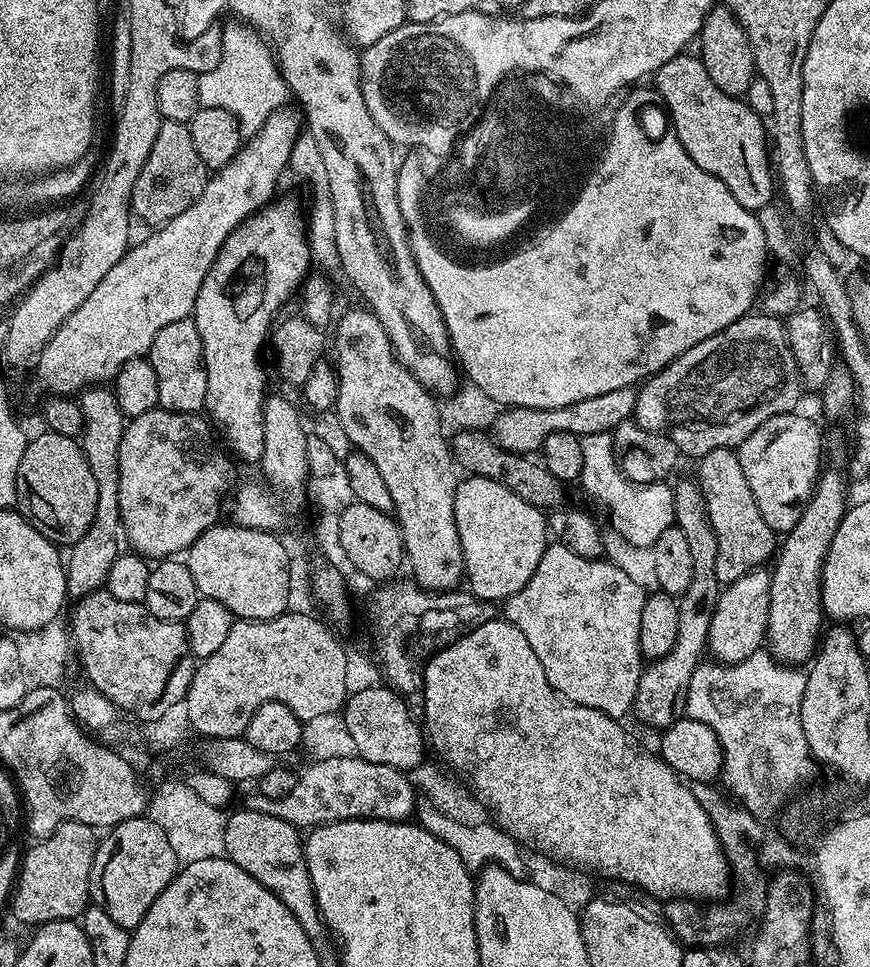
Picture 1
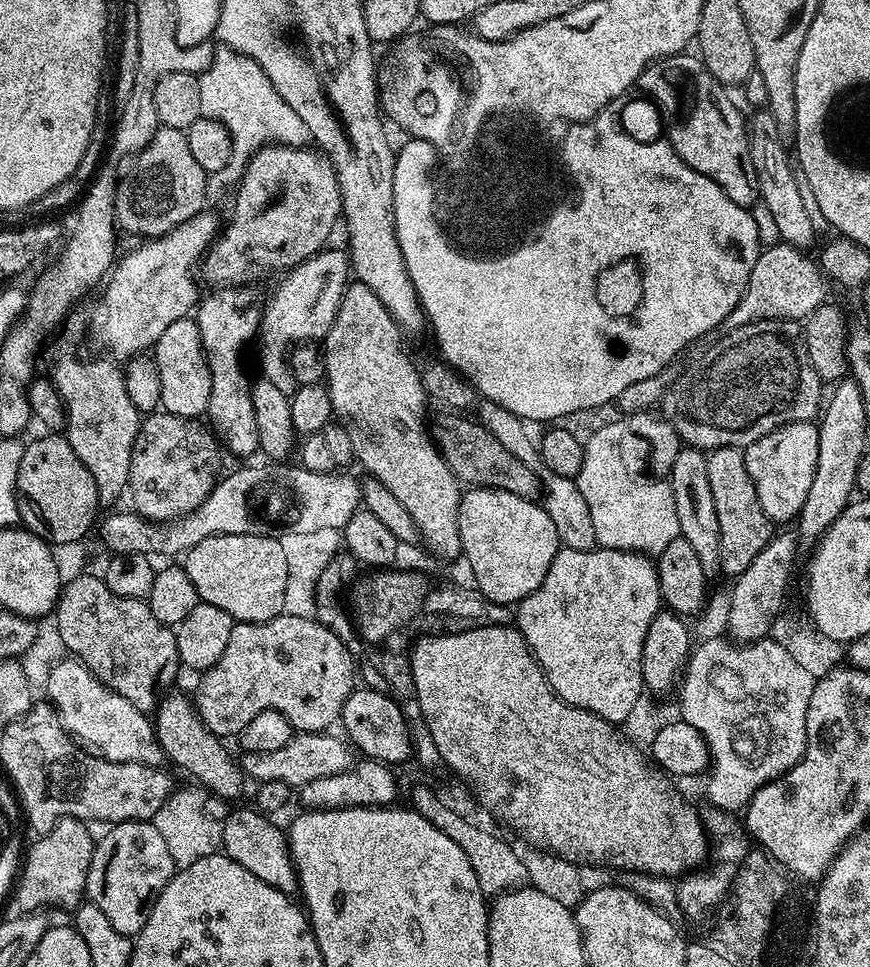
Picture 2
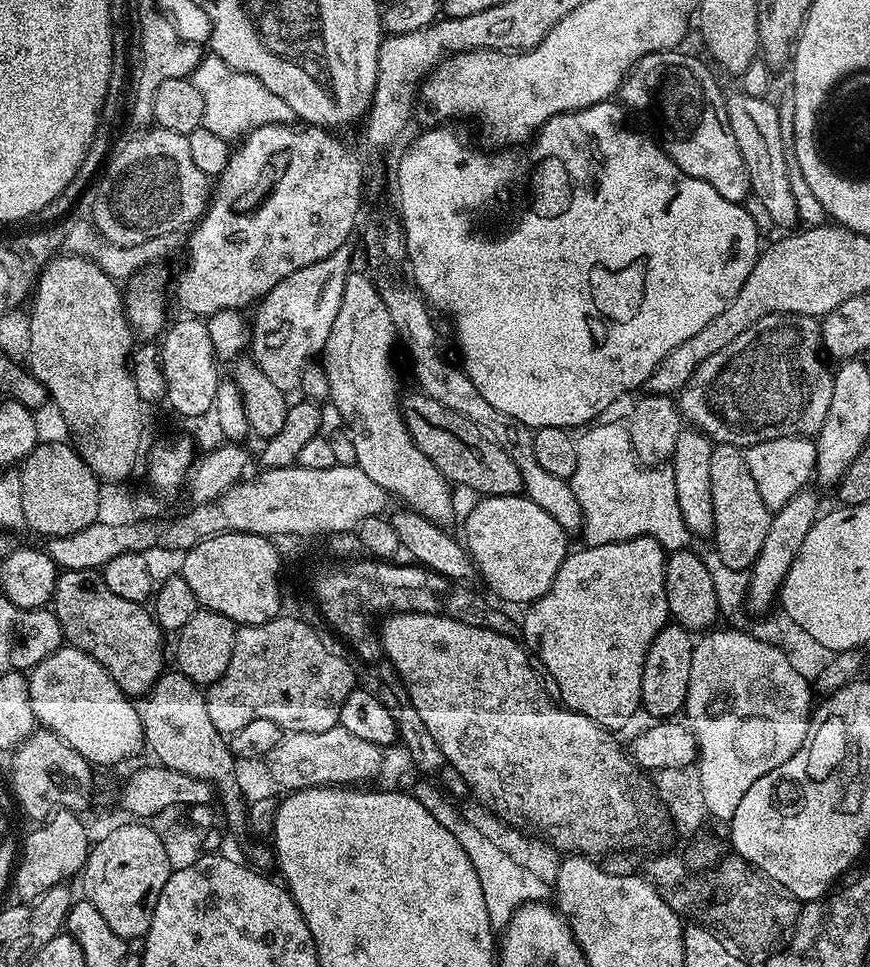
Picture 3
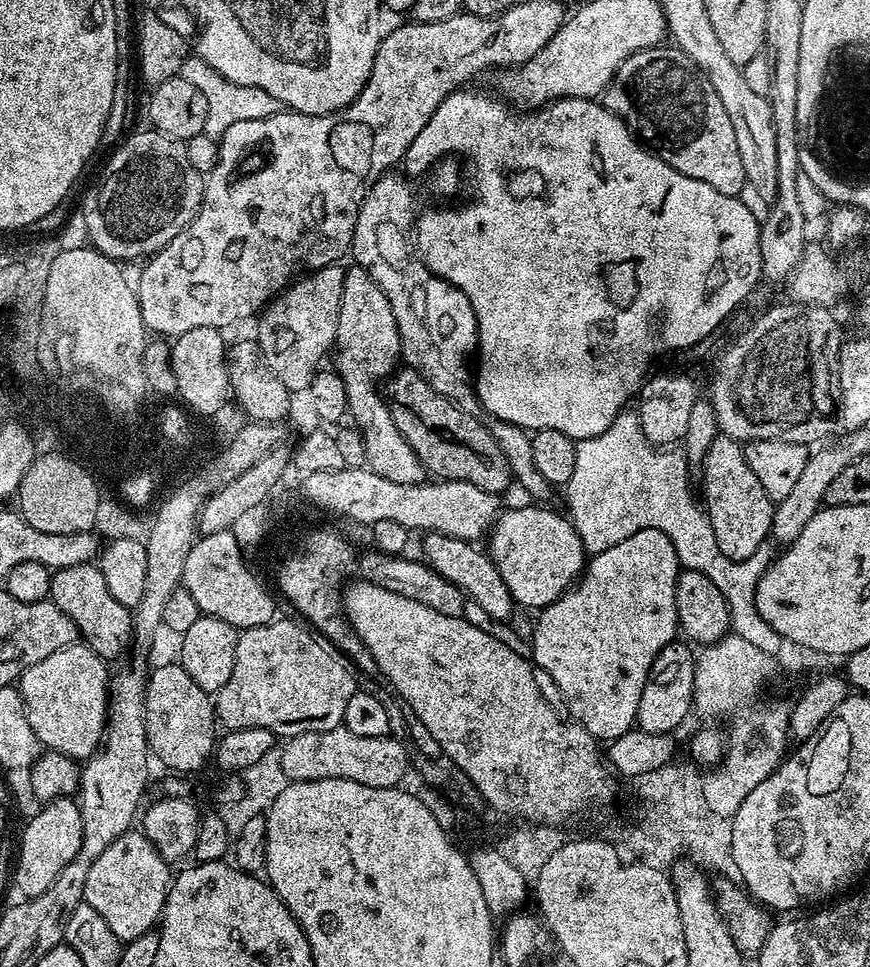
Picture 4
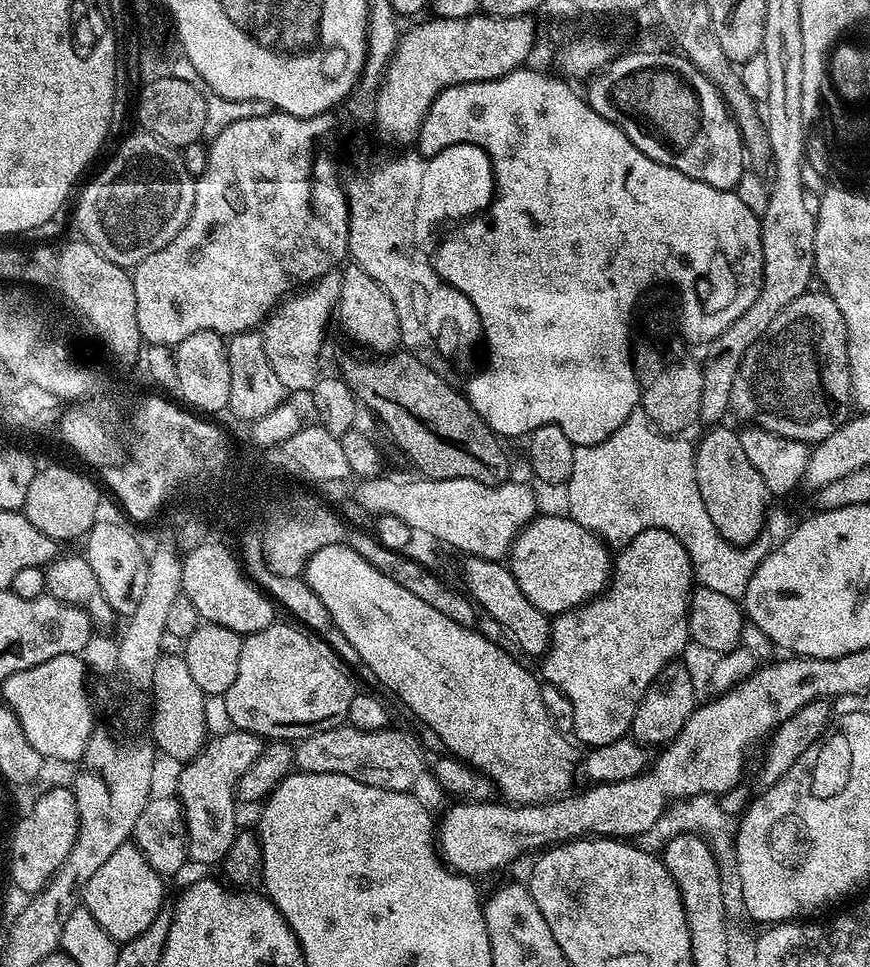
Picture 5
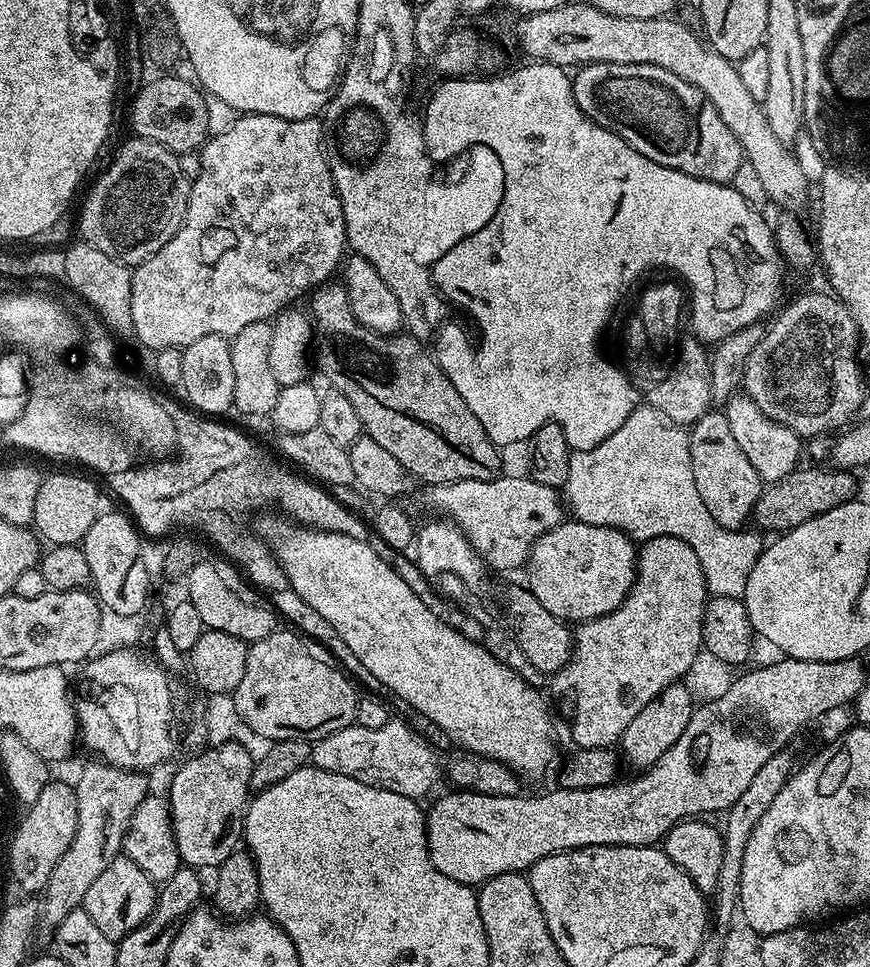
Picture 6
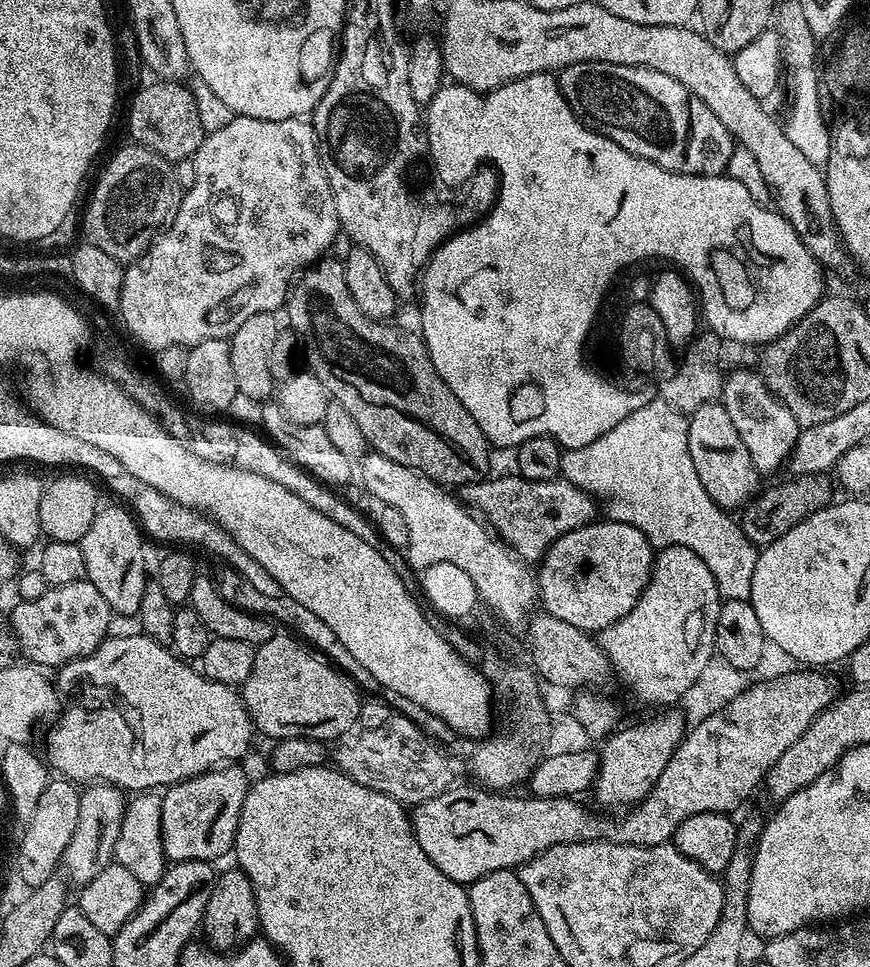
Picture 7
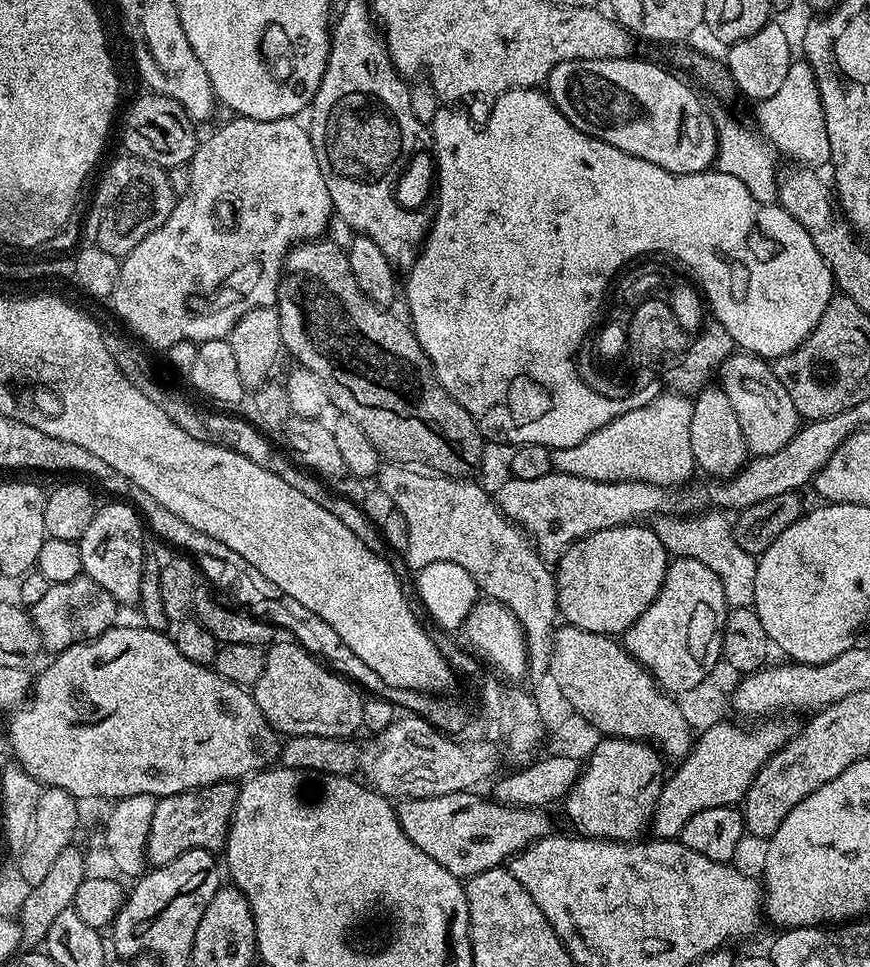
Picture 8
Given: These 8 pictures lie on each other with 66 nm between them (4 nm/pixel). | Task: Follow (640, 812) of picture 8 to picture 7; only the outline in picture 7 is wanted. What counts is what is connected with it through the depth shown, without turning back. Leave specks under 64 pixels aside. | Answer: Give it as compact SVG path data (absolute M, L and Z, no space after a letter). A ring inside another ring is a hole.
M668 706L657 712L660 712L657 716L652 716L641 724L613 731L603 741L604 748L599 749L600 773L596 776L594 785L598 803L605 804L608 808L620 808L619 810L635 806L648 797L652 784L662 778L666 762L670 762L674 750L684 741L686 721L683 711L676 706Z

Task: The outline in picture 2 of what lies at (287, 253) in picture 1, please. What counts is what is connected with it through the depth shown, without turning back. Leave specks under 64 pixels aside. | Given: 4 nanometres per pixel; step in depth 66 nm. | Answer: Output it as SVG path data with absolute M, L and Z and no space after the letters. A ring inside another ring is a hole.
M224 288L214 290L210 296L204 297L199 301L195 321L202 334L204 353L207 356L208 369L211 372L210 402L206 418L221 445L238 456L250 456L259 451L260 439L258 438L257 423L254 417L254 404L252 396L252 382L244 370L242 356L246 346L251 344L257 335L260 324L261 309L250 302L244 302L244 296L236 288Z

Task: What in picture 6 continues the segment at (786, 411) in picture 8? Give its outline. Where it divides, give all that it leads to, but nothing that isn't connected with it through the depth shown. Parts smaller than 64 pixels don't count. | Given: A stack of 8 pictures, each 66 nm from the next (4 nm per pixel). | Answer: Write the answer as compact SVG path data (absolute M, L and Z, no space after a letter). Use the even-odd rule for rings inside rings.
M744 394L731 396L728 403L723 405L722 411L726 422L730 422L730 434L734 434L734 439L746 454L750 466L758 470L760 479L765 485L778 482L796 471L801 463L800 452L802 456L802 438L797 432L770 418L754 400L749 400Z

